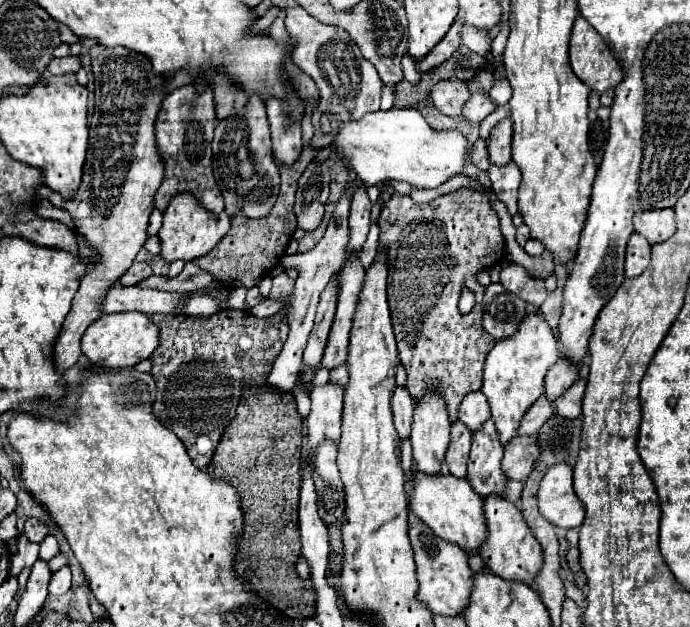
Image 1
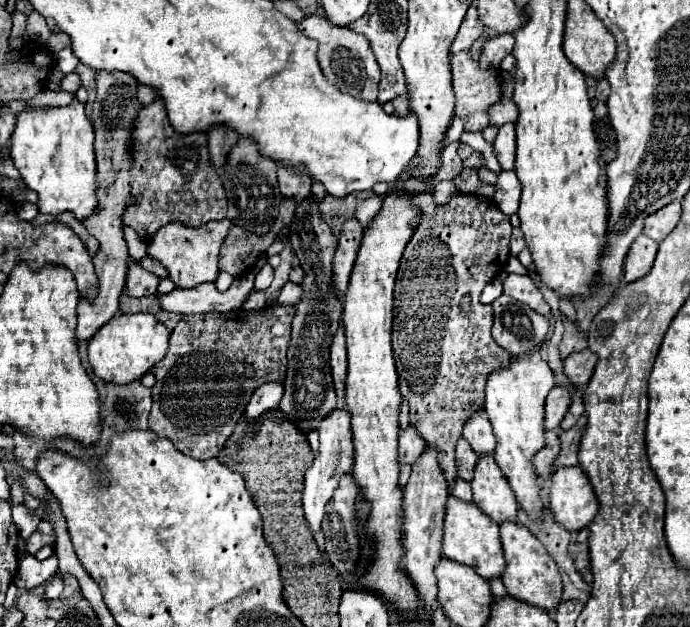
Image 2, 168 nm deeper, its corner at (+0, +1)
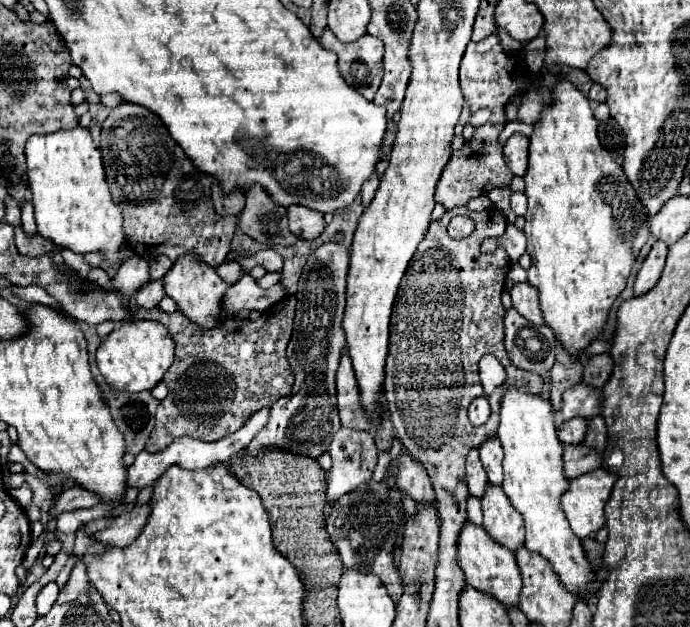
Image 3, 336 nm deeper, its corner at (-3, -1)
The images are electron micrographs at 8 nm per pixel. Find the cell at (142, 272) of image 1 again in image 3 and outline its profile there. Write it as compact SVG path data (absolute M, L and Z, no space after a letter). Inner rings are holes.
M153 281L153 283L143 285L143 287L135 293L135 303L137 303L137 307L153 309L153 307L159 305L159 301L161 301L163 297L165 297L163 283L161 283L161 281Z

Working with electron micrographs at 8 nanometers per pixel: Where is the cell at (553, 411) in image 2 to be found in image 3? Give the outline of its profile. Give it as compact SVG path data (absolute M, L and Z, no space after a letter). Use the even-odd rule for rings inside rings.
M575 385L575 387L569 387L565 393L563 393L563 405L561 405L561 411L559 415L567 421L567 419L573 419L573 417L583 417L583 419L591 419L595 415L599 415L601 411L601 401L597 397L597 391L601 395L601 389L593 389L589 385Z

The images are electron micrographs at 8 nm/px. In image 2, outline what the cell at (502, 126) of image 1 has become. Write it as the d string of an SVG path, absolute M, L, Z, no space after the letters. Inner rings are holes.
M506 123L498 129L498 135L494 139L494 155L504 171L514 169L514 153L516 153L514 123Z

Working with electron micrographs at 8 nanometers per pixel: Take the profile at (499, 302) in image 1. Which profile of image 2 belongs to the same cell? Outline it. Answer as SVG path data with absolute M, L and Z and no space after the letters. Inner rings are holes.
M500 295L494 303L494 341L506 349L512 357L522 355L534 347L542 347L548 333L548 319L534 313L528 305L514 301L512 297Z

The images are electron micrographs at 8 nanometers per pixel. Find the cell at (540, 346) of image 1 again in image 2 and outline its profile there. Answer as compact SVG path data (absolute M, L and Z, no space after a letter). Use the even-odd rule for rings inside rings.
M540 349L512 357L512 363L506 369L496 369L486 381L484 409L490 417L496 437L494 457L502 473L508 477L520 507L530 513L530 517L538 517L544 507L538 479L532 469L532 455L544 447L544 399L554 385L554 375L548 363L542 359Z

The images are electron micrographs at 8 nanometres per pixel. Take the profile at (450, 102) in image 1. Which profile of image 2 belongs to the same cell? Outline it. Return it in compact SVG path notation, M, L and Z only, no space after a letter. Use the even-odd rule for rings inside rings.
M468 51L456 53L450 59L452 69L452 89L456 95L456 109L454 111L488 111L490 105L500 101L500 75L494 69L478 69L478 61L470 59Z

